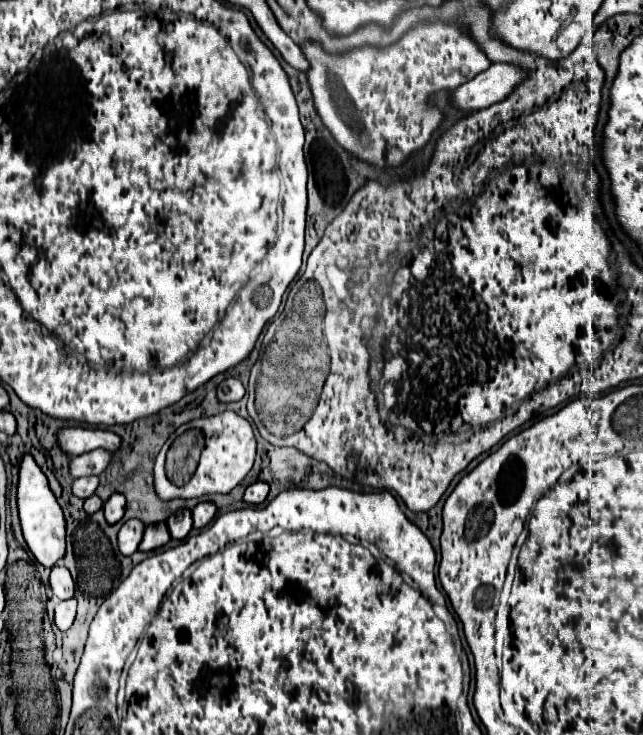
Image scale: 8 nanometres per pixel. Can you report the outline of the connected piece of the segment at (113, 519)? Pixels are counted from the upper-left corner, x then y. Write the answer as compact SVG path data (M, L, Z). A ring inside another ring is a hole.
M114 494L108 498L108 502L104 504L104 516L106 516L106 522L108 524L116 524L122 520L124 516L124 506L126 506L126 500L122 494Z

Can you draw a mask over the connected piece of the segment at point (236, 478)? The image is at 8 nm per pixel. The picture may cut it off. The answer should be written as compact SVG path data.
M222 412L216 414L212 418L200 418L200 420L192 420L190 424L186 424L186 428L198 428L204 434L204 450L200 454L200 462L198 468L192 476L192 480L178 488L174 486L164 472L164 454L156 456L154 462L154 490L156 496L160 500L174 500L174 498L200 498L206 494L228 494L234 486L238 486L242 482L242 478L250 472L252 464L254 464L254 456L256 456L256 440L254 440L254 432L252 426L246 418L238 416L236 412Z

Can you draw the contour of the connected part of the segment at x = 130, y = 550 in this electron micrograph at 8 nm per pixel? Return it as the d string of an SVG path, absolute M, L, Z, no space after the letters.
M128 520L122 524L120 532L118 532L118 550L124 556L130 556L138 550L138 544L142 540L144 534L144 524L140 524L140 520Z

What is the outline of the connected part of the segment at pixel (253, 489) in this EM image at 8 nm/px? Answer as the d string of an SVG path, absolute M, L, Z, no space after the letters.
M254 482L254 484L250 484L246 488L244 502L248 502L248 504L262 504L266 500L266 496L268 496L268 484Z

